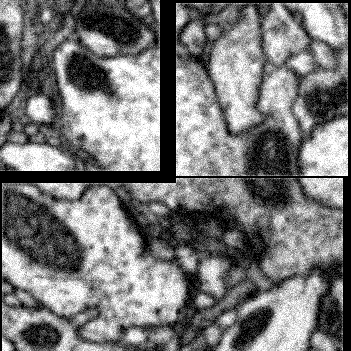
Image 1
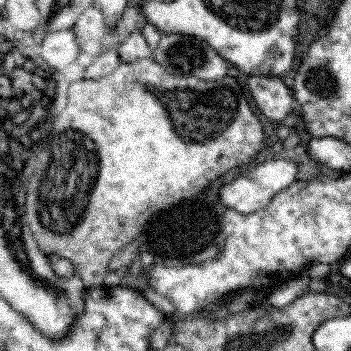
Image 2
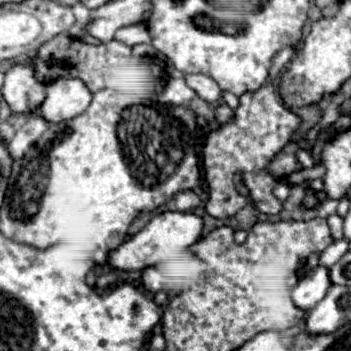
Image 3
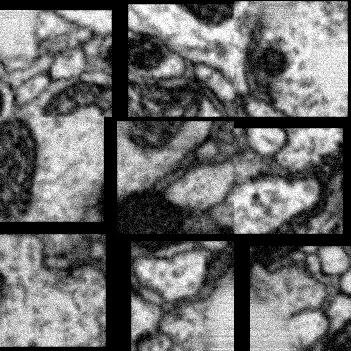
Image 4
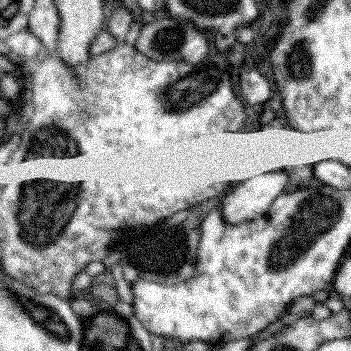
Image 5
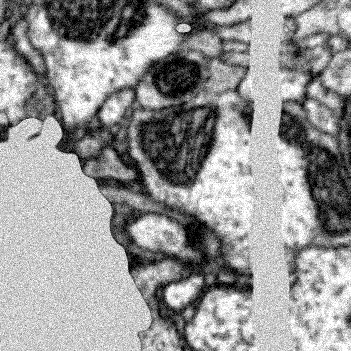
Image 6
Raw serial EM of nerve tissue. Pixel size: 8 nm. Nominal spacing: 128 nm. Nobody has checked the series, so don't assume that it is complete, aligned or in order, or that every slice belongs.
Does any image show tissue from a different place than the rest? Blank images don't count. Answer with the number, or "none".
none

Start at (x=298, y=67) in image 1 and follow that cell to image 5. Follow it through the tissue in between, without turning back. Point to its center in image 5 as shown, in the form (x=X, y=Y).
(x=24, y=41)

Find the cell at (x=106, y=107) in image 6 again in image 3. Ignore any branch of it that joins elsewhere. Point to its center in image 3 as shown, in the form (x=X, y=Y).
(x=201, y=84)

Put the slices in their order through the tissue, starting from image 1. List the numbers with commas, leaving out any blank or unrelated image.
1, 5, 2, 4, 6, 3

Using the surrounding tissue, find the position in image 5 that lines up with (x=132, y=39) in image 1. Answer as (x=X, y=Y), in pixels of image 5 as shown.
(x=168, y=40)

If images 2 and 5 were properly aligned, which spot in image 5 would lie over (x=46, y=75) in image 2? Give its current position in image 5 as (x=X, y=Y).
(x=20, y=63)

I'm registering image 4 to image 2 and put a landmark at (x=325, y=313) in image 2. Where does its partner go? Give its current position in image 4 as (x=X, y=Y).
(x=309, y=303)

